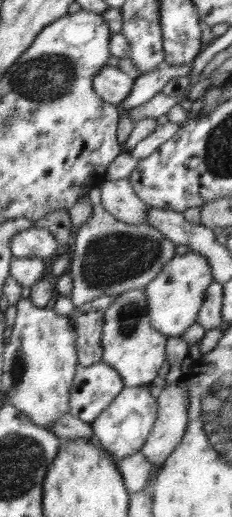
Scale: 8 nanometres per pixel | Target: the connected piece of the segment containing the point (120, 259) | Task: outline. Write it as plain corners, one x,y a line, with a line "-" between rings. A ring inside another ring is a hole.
100,182
88,194
93,213
81,224
75,236
73,258
67,269
73,277
73,291
70,297
75,308
99,296
116,298
125,292
143,291
157,277
164,264
176,255
177,245
155,227
149,224
129,225
107,212
101,204
102,185
103,182

